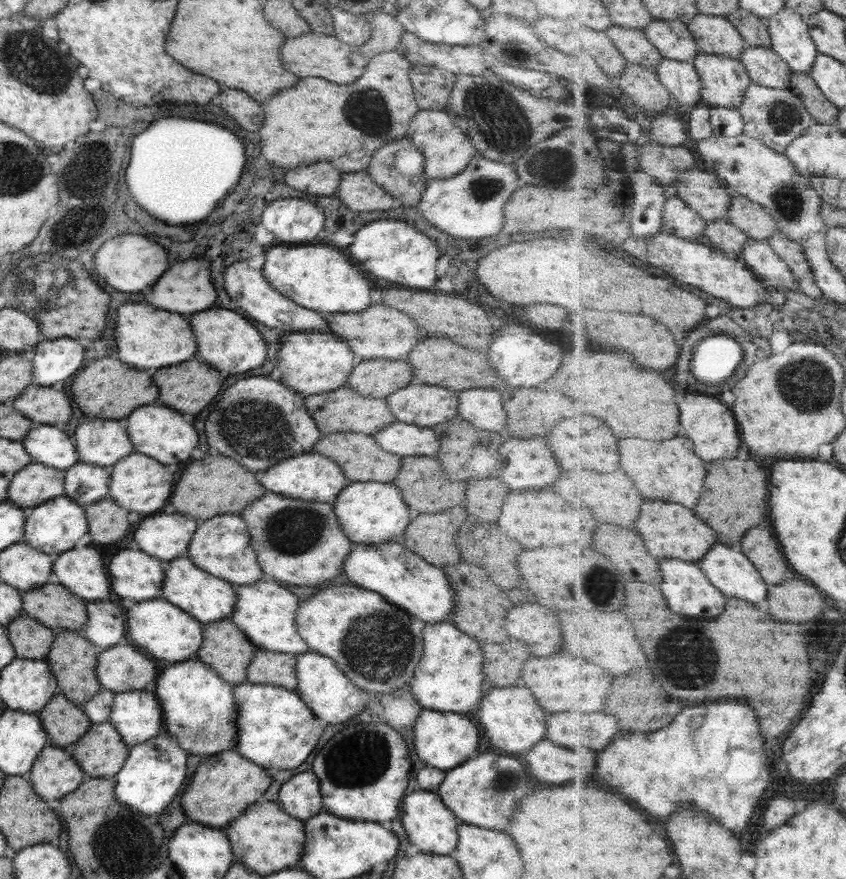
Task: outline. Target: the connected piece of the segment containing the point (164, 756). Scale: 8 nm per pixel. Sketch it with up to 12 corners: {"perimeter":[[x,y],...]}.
{"perimeter":[[169,735],[128,748],[114,799],[159,814],[185,780]]}

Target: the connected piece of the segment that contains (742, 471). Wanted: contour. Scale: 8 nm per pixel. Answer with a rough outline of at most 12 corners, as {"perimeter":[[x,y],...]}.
{"perimeter":[[755,460],[707,462],[693,508],[735,544],[767,516],[769,480]]}

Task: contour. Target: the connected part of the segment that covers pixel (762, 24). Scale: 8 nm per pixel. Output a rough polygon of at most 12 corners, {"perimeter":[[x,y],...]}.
{"perimeter":[[740,7],[727,18],[749,46],[772,47],[768,23]]}

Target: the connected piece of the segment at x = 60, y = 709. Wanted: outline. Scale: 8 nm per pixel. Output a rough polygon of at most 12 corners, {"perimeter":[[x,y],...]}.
{"perimeter":[[59,693],[35,715],[49,742],[71,748],[91,726]]}

